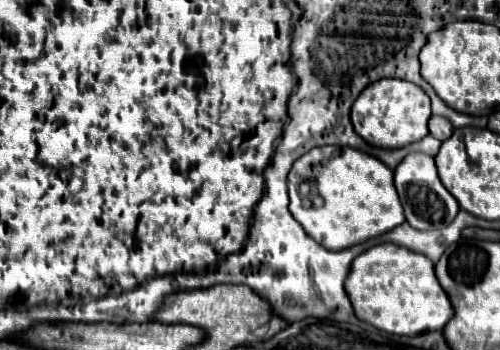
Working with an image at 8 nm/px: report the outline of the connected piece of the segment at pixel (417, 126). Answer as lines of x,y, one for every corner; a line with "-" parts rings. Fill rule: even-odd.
383,78
369,84
351,108
351,122
355,132
371,146
379,148
403,148
411,142
421,140
429,134
427,120
431,116
431,102
429,96
415,84
397,80
397,78

